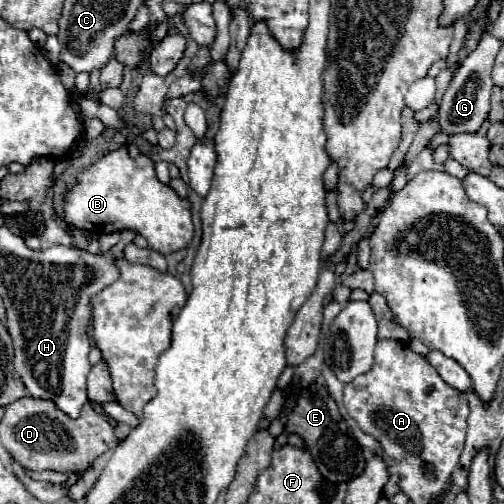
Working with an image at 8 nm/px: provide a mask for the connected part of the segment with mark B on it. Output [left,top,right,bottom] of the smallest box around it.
[64,145,194,255]

